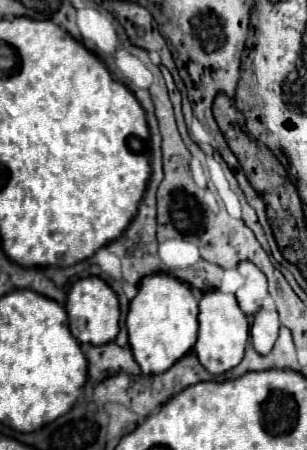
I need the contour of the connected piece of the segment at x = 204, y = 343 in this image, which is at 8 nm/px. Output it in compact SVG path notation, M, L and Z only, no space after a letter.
M220 289L206 291L198 301L198 309L200 309L198 313L200 329L192 351L198 355L204 369L208 369L214 375L236 367L244 357L244 349L248 343L248 329L250 329L248 317L240 309L236 297L232 293L222 293Z

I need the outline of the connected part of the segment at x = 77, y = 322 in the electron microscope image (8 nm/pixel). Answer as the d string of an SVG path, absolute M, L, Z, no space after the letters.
M100 277L78 279L68 291L64 307L70 319L70 331L80 343L104 345L114 341L114 337L118 335L118 319L120 319L118 297Z

